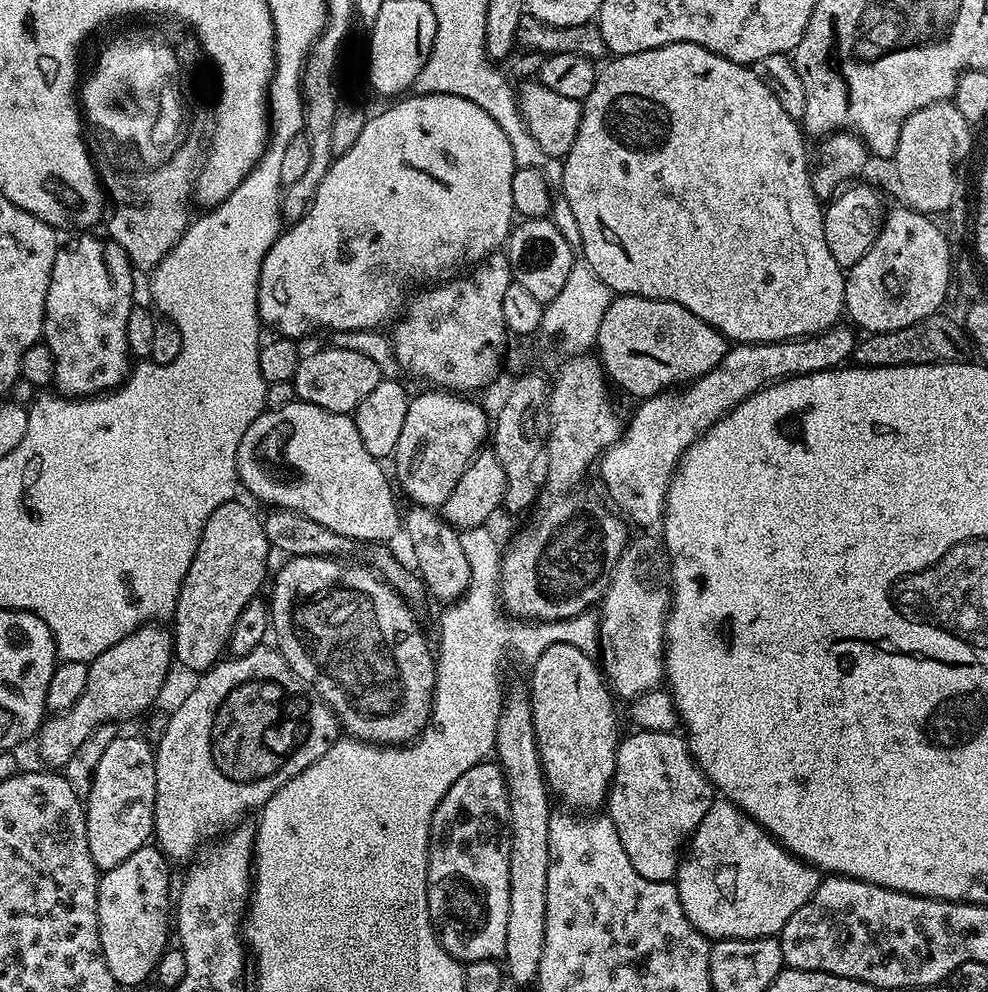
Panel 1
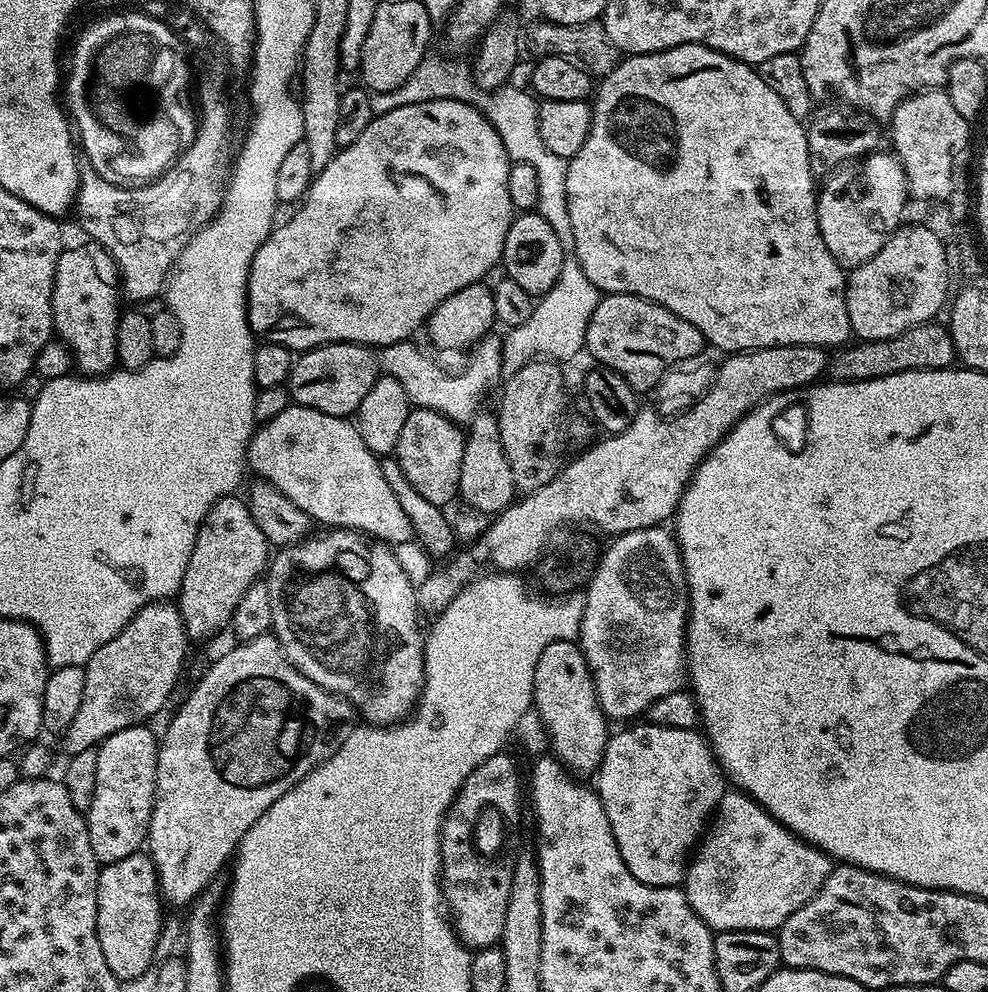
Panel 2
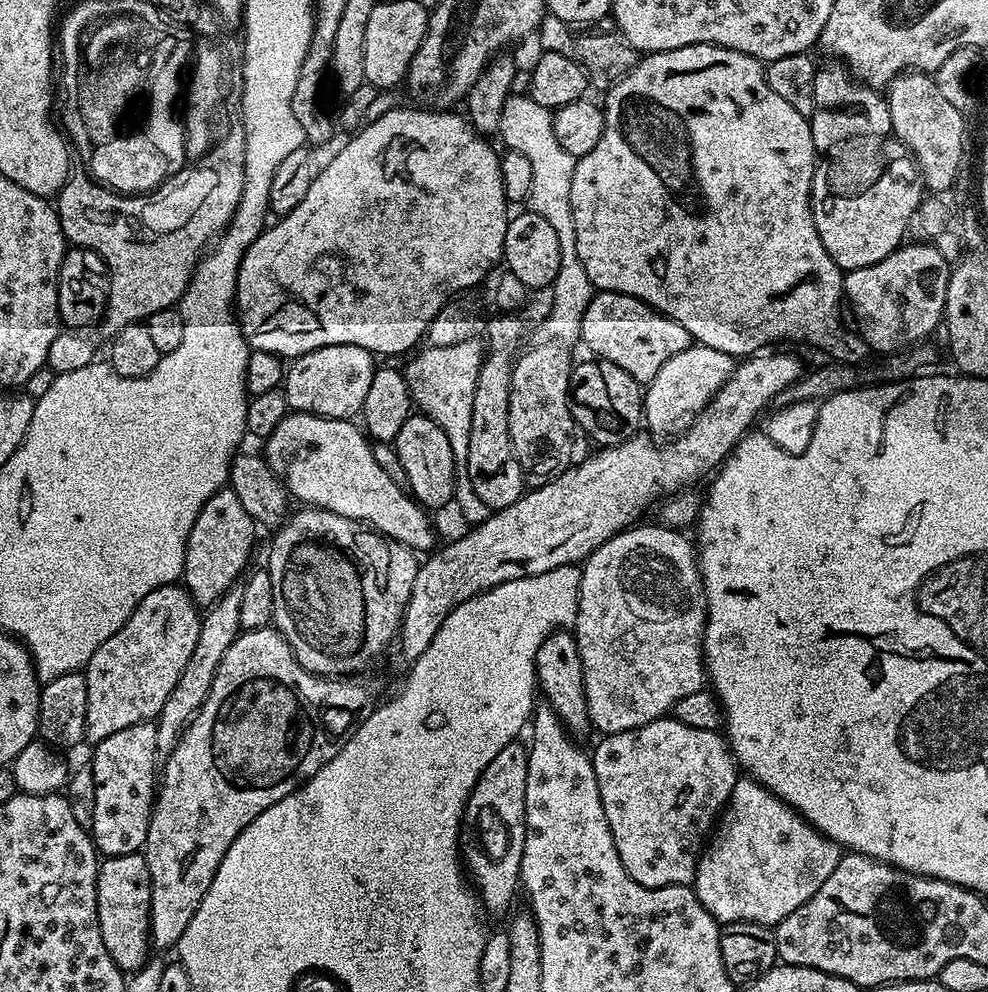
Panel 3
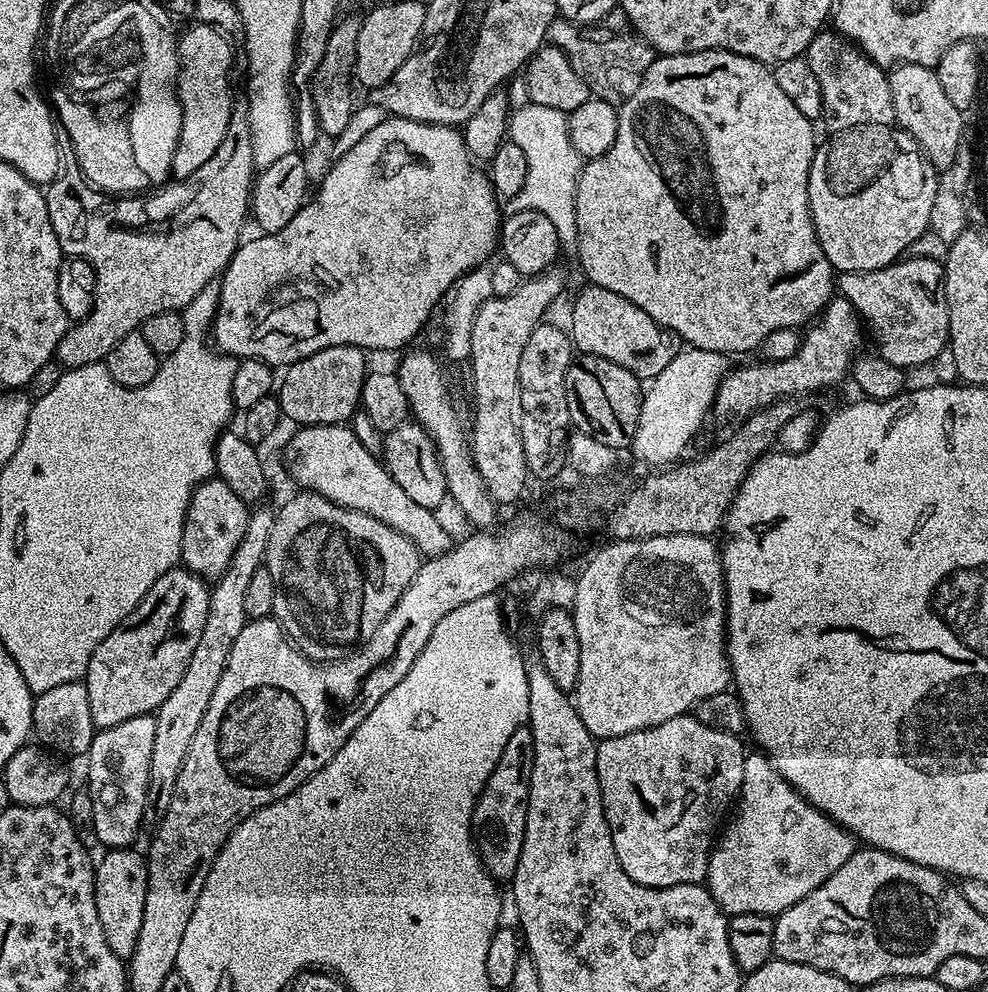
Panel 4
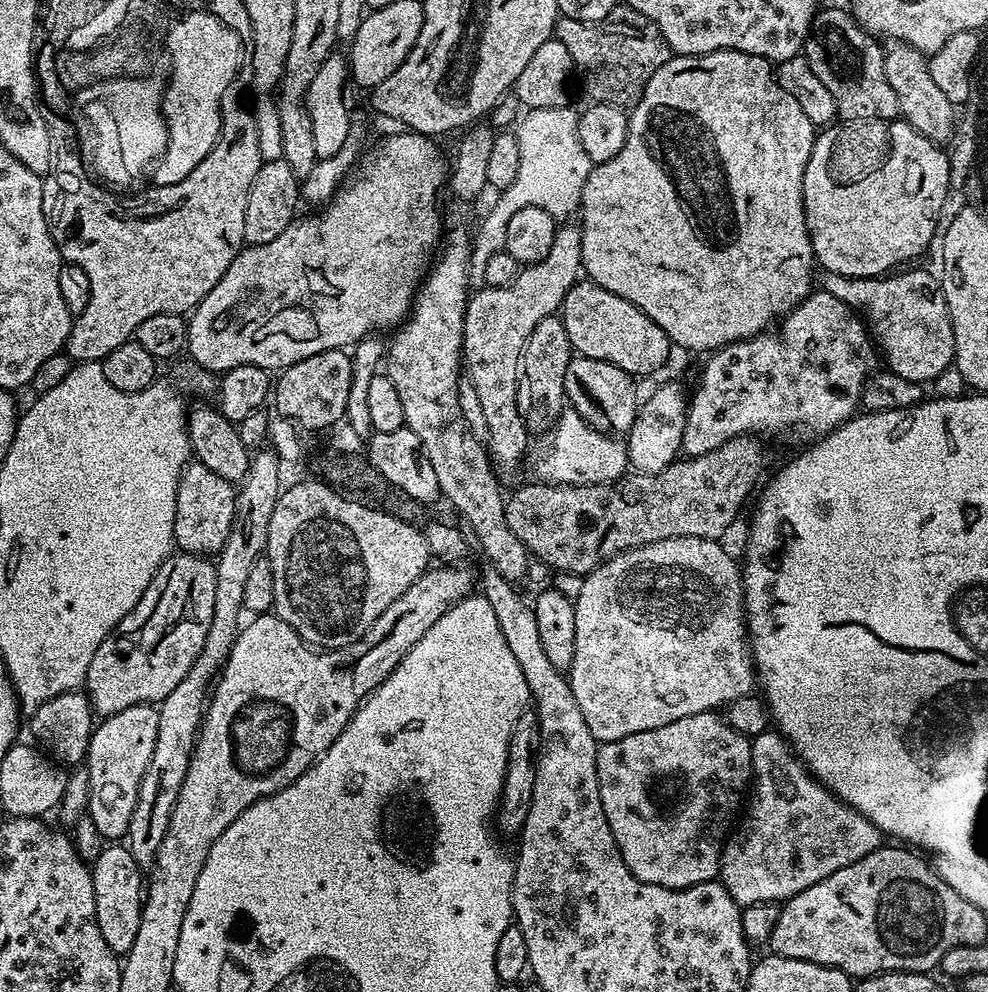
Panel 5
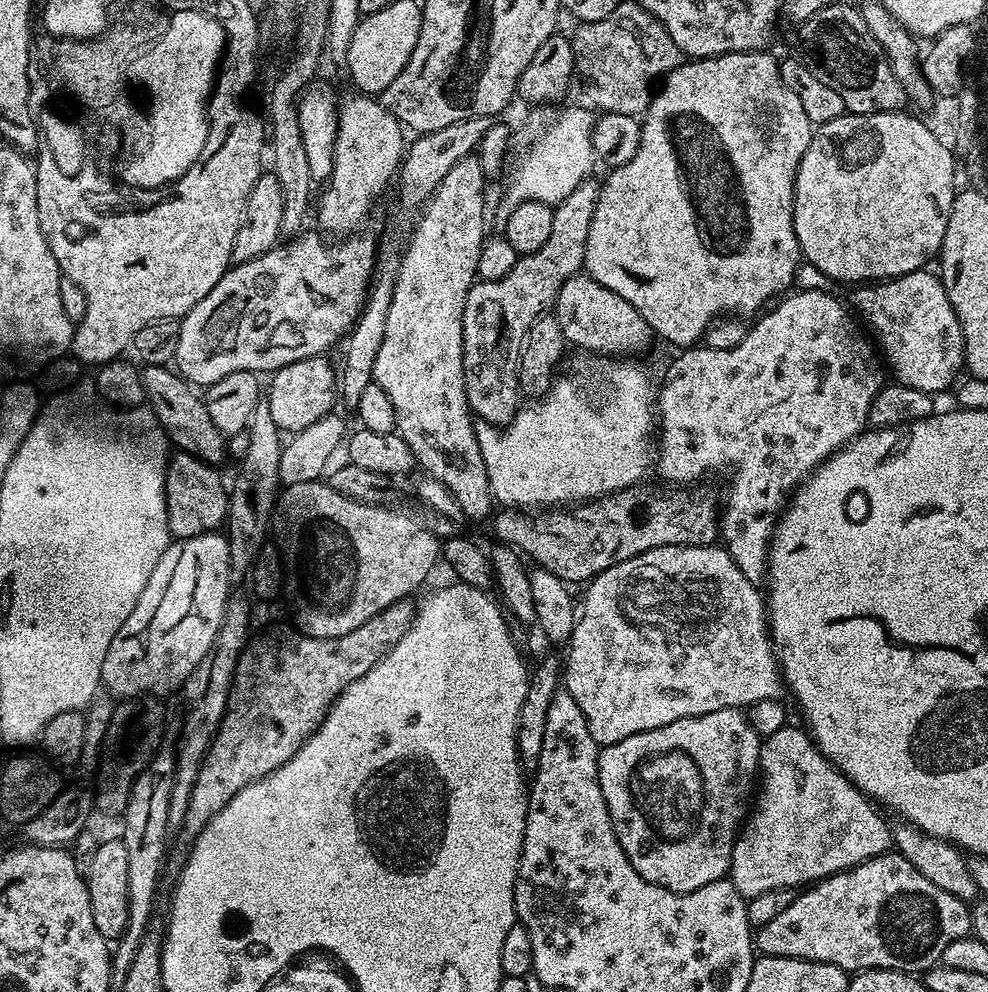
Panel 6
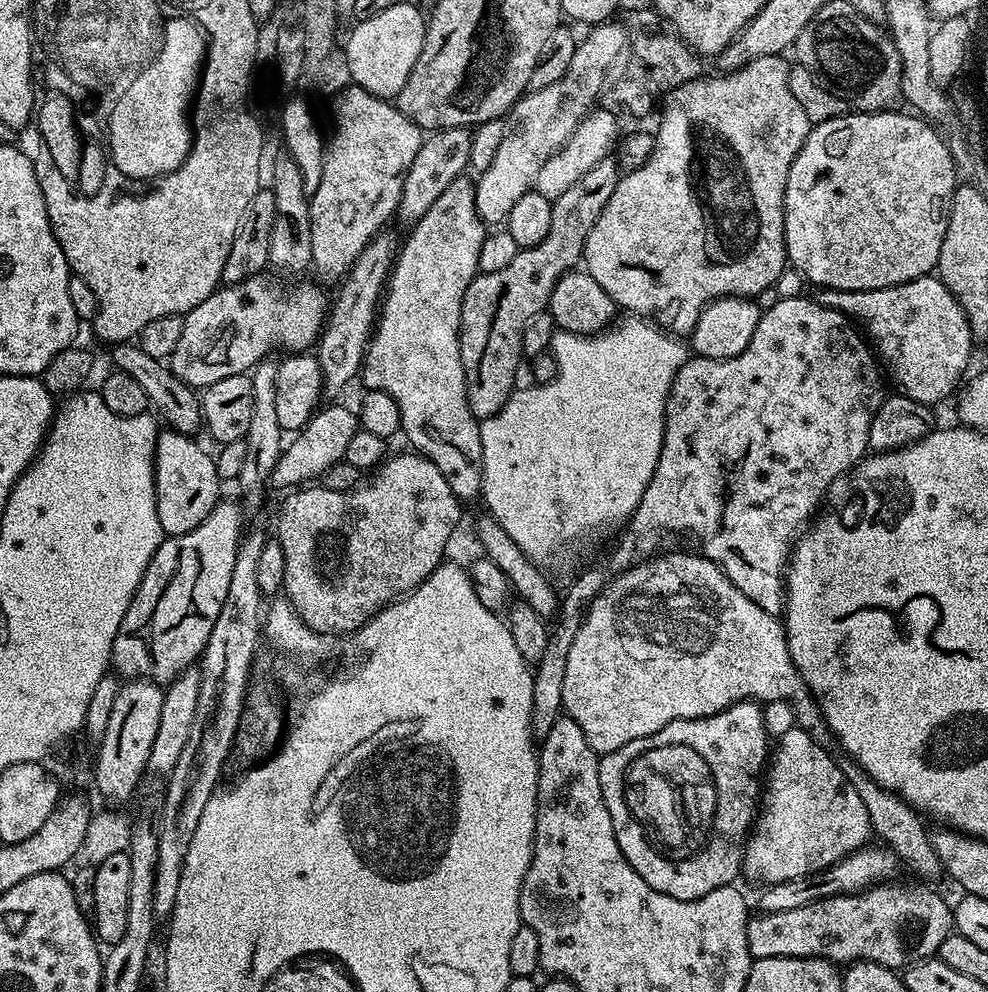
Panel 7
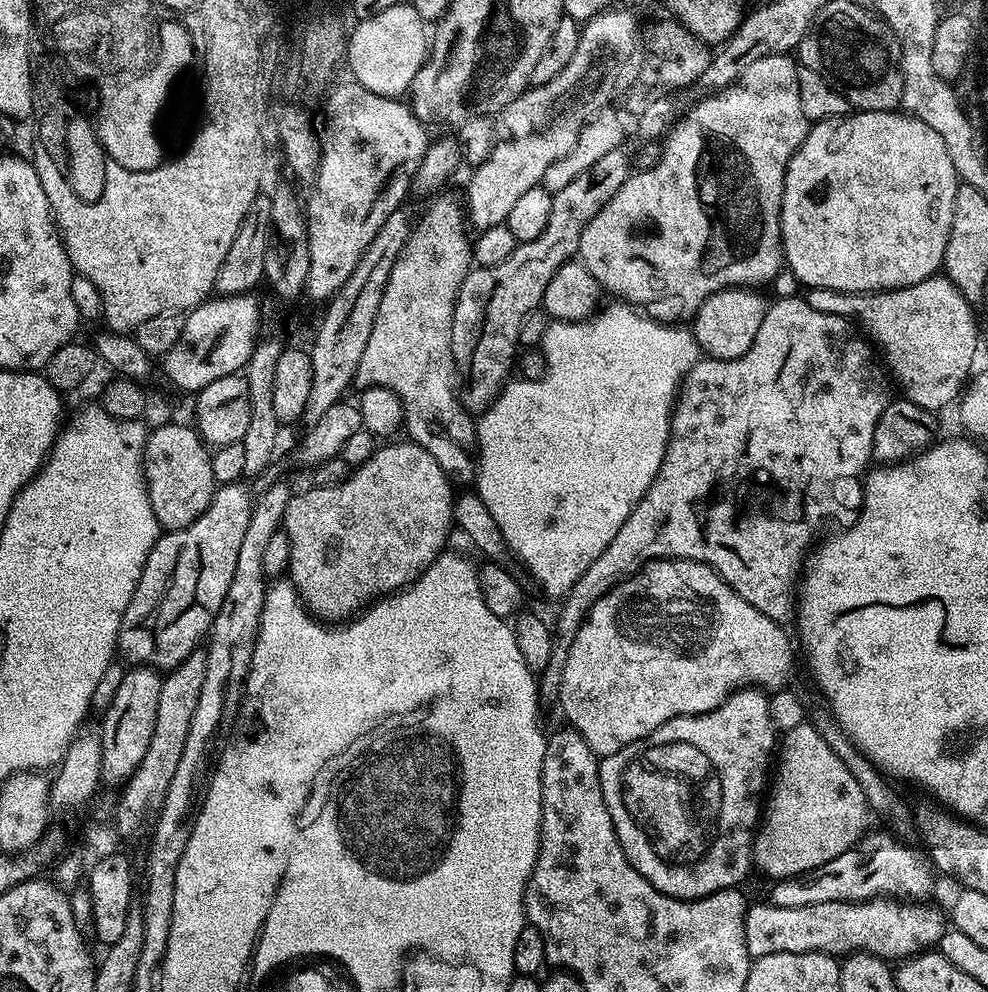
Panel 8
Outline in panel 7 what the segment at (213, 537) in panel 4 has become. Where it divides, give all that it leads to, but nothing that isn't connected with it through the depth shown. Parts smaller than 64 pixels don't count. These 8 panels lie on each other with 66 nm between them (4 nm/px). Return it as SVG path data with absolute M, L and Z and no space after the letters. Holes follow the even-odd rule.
M164 430L156 438L156 455L154 457L154 490L156 491L156 509L158 510L158 522L162 530L168 536L186 534L194 530L214 510L214 506L220 503L222 481L216 469L216 461L213 453L208 453L202 445L191 435L183 432Z

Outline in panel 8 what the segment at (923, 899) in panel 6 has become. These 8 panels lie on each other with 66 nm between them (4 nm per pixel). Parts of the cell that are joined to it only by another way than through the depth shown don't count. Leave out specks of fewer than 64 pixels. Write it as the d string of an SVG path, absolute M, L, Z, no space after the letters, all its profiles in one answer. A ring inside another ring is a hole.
M877 898L869 902L818 902L814 906L790 906L778 908L771 902L756 904L744 913L746 926L746 950L755 958L766 954L786 954L787 952L827 952L837 958L853 952L869 952L879 956L885 962L899 962L911 958L917 952L931 949L939 941L942 925L940 916L928 906L908 905L891 902L886 898Z

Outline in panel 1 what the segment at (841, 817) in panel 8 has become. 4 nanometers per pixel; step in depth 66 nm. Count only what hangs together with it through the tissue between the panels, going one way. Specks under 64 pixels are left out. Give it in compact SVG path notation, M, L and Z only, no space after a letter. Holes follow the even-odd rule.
M716 798L690 837L674 883L686 918L715 942L776 936L790 922L794 910L816 892L821 879L817 869L787 852L734 802Z

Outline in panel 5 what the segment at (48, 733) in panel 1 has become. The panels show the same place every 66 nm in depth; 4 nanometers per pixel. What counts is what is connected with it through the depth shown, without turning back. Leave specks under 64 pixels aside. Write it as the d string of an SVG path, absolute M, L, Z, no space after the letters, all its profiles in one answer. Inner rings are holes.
M177 551L164 559L134 610L130 610L130 614L118 622L115 634L108 636L102 646L98 646L90 662L86 695L92 701L92 711L97 717L113 716L139 704L159 705L166 694L170 694L170 690L174 690L174 686L186 678L190 666L194 666L198 654L202 652L206 630L210 630L210 618L214 618L215 578L215 563L203 555Z

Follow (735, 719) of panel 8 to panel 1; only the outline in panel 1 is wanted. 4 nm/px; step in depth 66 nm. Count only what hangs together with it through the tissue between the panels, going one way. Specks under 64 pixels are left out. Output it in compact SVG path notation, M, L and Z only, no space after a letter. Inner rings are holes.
M643 730L633 733L625 740L623 737L616 746L616 765L612 785L608 788L606 814L614 822L614 830L618 830L618 838L622 838L622 850L626 850L630 866L634 866L642 878L671 881L680 866L686 841L695 832L698 822L706 818L706 810L710 810L714 789L704 771L696 765L683 735Z

